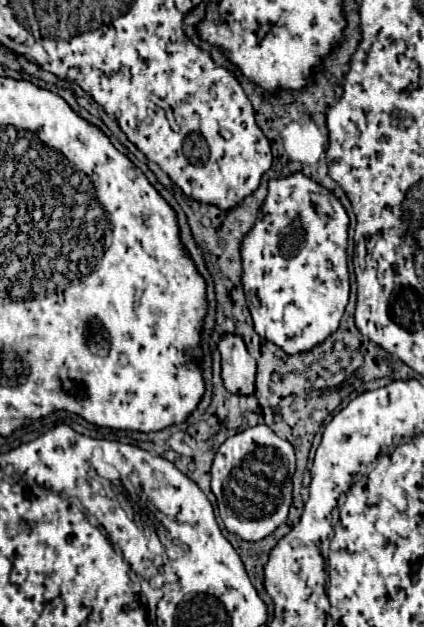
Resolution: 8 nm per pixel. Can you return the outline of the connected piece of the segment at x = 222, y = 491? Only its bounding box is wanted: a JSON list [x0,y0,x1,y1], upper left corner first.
[211,425,295,541]

